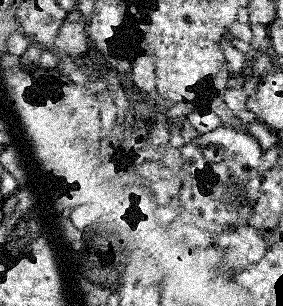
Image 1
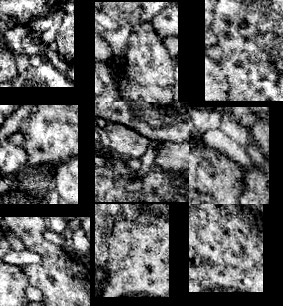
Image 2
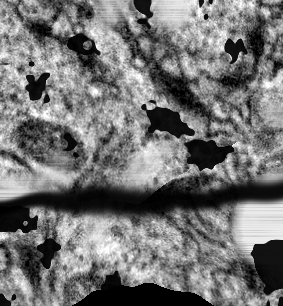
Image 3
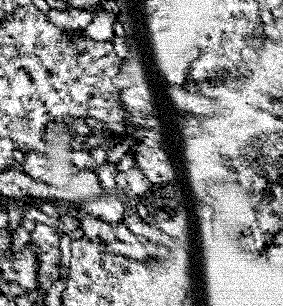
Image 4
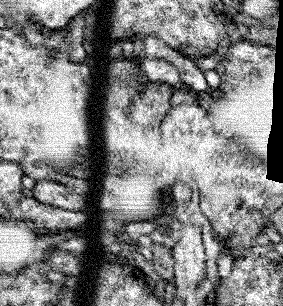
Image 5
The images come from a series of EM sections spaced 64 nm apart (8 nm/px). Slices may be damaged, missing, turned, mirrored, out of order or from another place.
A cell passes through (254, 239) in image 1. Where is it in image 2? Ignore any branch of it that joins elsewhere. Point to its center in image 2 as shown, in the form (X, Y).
(273, 56)

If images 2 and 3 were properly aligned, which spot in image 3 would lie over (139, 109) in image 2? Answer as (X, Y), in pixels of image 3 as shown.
(30, 137)

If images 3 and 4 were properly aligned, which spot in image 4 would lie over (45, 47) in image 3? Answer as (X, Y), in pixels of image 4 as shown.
(77, 48)

